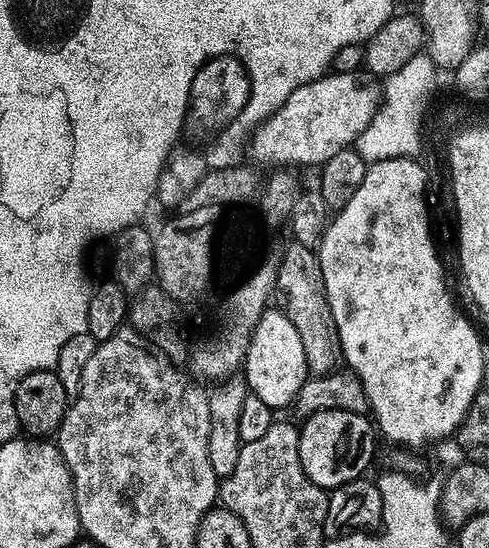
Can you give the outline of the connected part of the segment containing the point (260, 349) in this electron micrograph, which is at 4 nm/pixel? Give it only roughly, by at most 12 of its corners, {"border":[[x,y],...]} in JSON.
{"border":[[279,307],[251,332],[247,388],[276,411],[309,380],[305,347]]}

